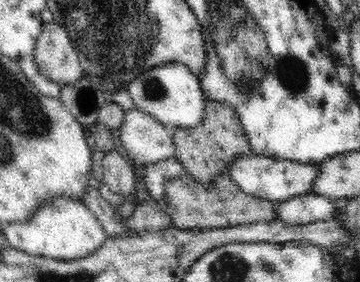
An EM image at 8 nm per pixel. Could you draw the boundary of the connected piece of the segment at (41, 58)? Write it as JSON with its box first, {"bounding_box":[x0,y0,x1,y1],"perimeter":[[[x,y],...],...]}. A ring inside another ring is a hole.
{"bounding_box":[34,21,83,86],"perimeter":[[[55,21],[42,26],[35,41],[34,59],[40,73],[61,86],[74,83],[83,76],[78,51],[66,27]]]}

